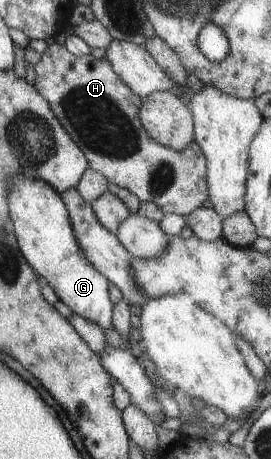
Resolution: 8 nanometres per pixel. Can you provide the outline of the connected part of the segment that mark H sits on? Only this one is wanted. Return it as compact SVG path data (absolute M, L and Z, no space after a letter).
M60 40L52 43L41 54L40 62L35 64L35 71L36 90L48 101L52 112L60 120L70 138L84 151L90 169L103 174L110 183L133 192L141 202L155 202L165 215L174 213L185 218L208 200L207 160L201 146L192 141L187 148L178 151L156 142L146 132L140 120L139 108L143 98L136 96L130 90L130 86L124 84L106 56L101 59L91 54L74 56L66 50Z

